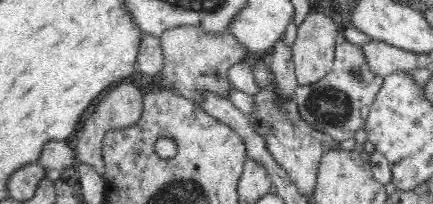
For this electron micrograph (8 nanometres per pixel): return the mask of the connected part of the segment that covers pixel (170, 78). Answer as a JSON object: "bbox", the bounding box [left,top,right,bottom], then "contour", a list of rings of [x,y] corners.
{"bbox":[159,26,251,107],"contour":[[[194,26],[168,29],[159,41],[164,62],[163,84],[174,87],[176,93],[186,96],[200,107],[210,92],[220,98],[229,99],[230,92],[236,89],[231,84],[228,70],[251,55],[248,47],[232,35],[205,35],[203,29]]]}

